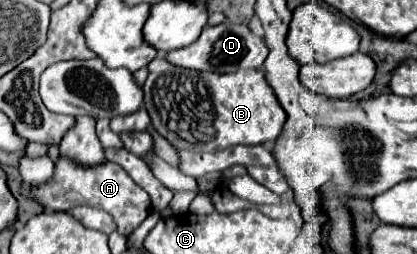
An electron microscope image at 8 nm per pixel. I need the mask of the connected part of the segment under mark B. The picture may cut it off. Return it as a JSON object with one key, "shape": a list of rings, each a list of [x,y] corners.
{"shape":[[[157,55],[149,63],[149,77],[143,85],[145,109],[159,135],[175,149],[217,151],[231,145],[259,145],[275,141],[285,123],[285,111],[263,79],[261,69],[237,73],[199,73],[167,63]]]}

